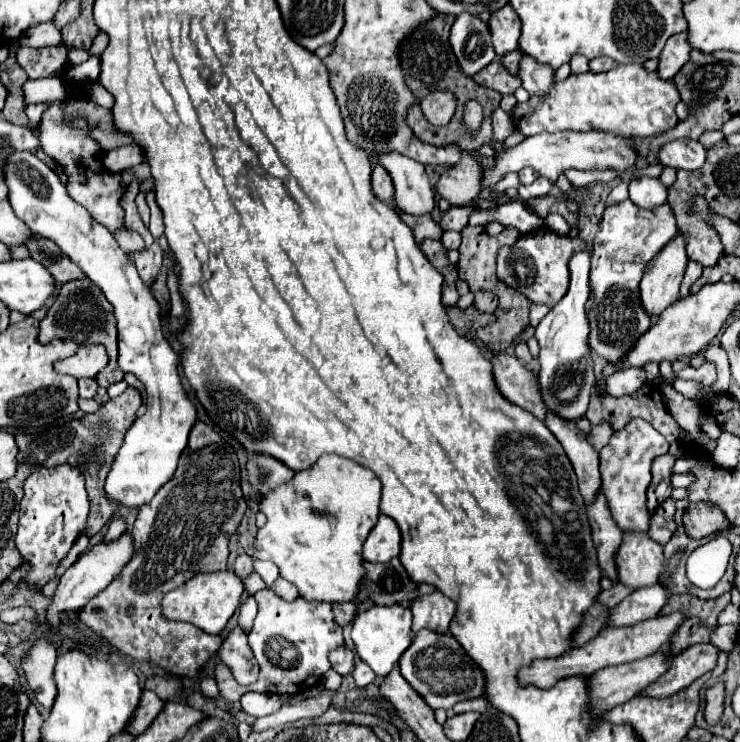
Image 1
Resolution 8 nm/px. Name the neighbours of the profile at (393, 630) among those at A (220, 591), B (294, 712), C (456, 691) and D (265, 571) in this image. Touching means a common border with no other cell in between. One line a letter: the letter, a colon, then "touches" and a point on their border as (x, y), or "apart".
A: apart
B: apart
C: touches (405, 650)
D: apart

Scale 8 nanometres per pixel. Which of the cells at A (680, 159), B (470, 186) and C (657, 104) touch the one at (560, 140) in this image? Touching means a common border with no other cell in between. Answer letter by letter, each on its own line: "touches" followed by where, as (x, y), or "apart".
A: apart
B: touches (480, 182)
C: touches (579, 130)

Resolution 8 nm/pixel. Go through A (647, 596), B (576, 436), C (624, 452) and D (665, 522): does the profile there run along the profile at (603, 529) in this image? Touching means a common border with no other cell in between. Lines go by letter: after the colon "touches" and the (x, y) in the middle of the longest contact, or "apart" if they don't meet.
A: apart
B: touches (595, 498)
C: touches (610, 512)
D: apart

